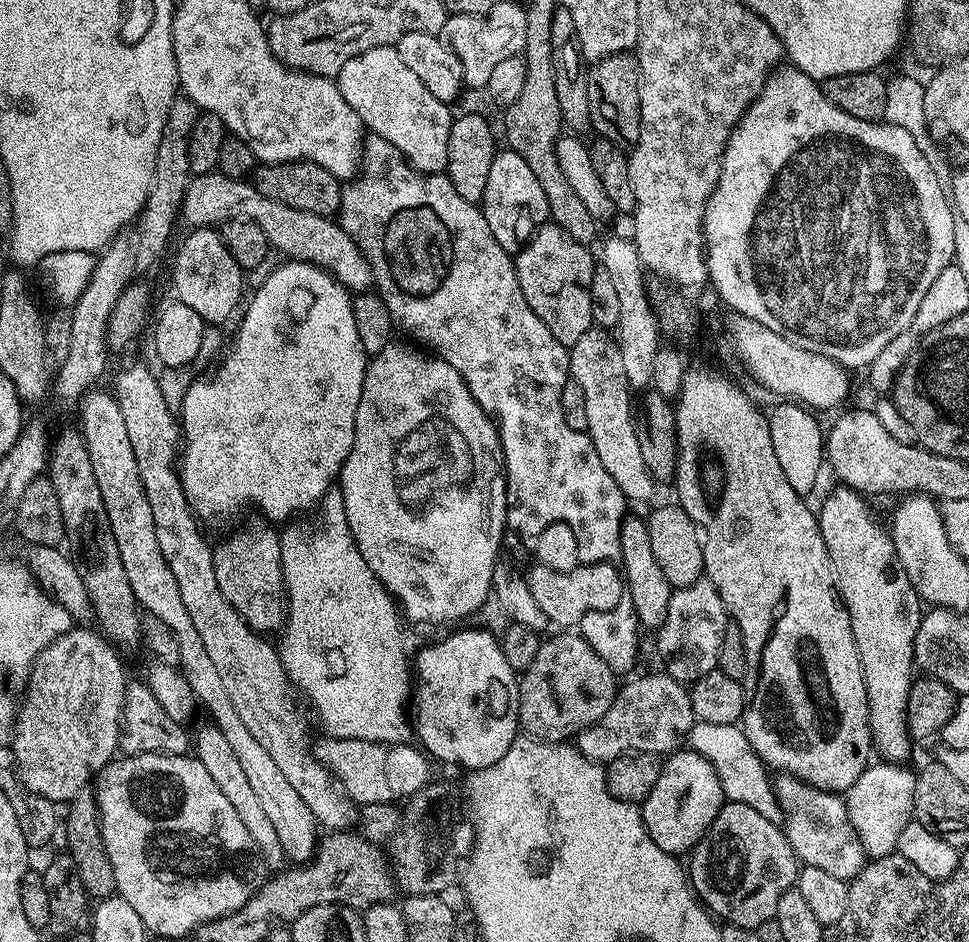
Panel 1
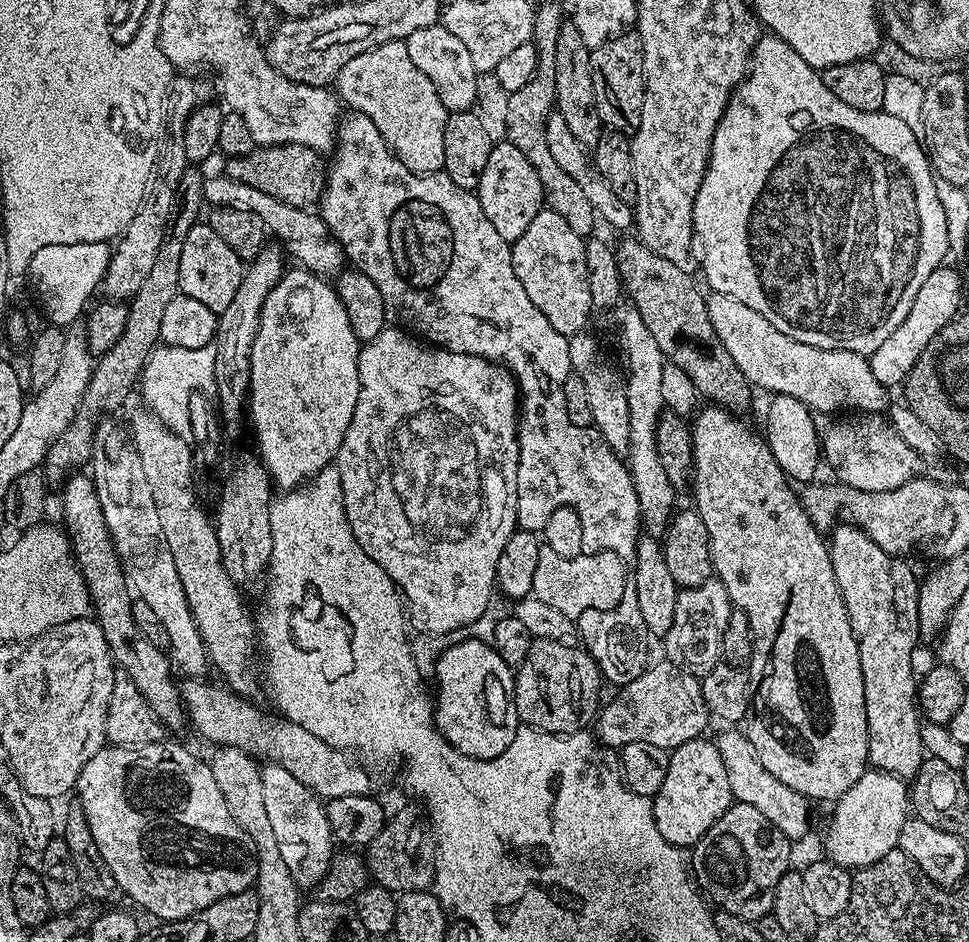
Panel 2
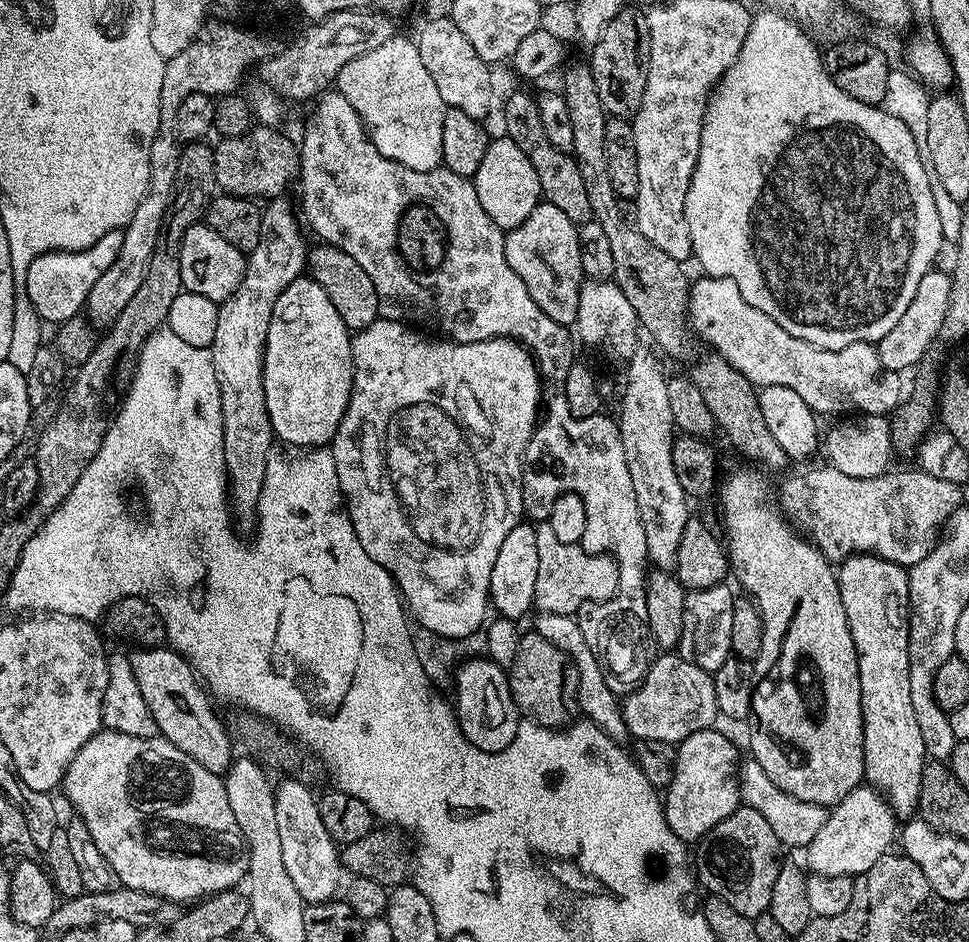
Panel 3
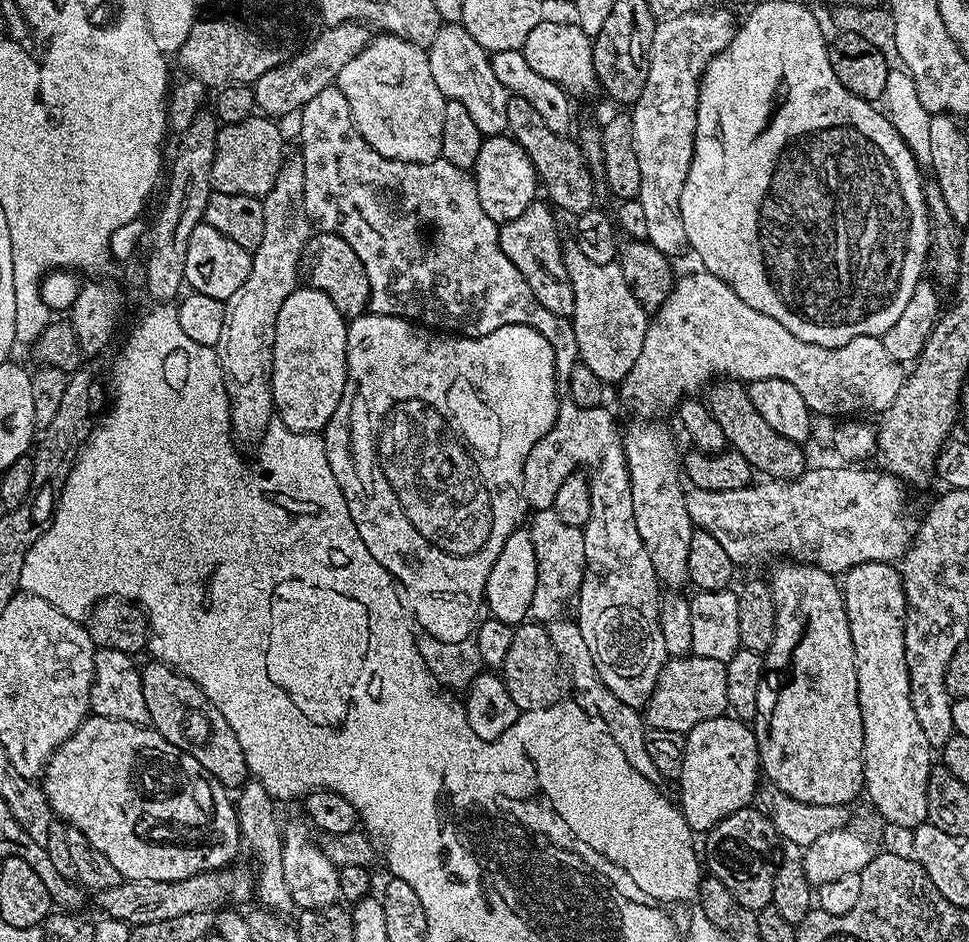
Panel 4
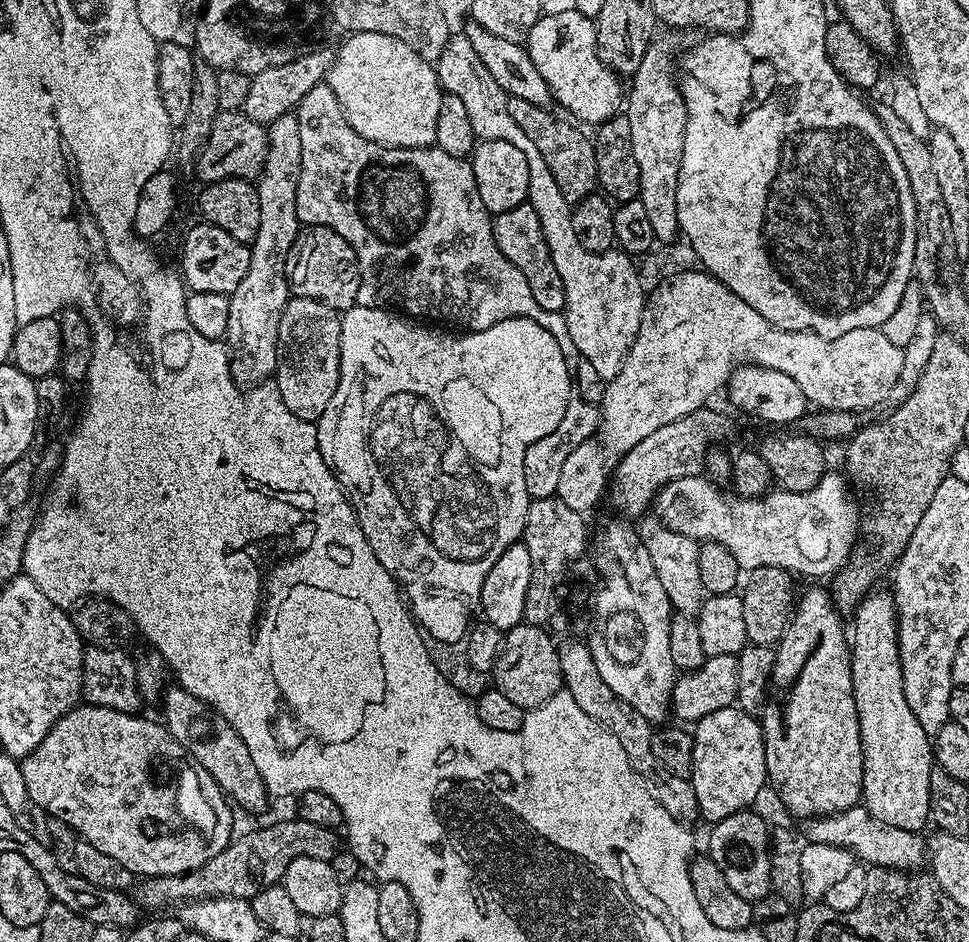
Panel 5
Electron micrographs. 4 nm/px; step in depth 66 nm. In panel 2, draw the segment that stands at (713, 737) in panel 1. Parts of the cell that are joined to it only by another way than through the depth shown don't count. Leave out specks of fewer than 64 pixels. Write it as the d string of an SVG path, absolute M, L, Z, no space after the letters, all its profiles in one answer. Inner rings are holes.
M724 730L720 737L715 737L714 743L722 754L722 760L726 762L726 774L730 774L730 790L733 801L754 806L782 834L786 834L788 839L799 842L808 832L808 808L809 801L805 800L802 794L790 790L790 786L782 786L762 762L758 762L758 750L754 750L754 742L750 742L747 735L740 730Z

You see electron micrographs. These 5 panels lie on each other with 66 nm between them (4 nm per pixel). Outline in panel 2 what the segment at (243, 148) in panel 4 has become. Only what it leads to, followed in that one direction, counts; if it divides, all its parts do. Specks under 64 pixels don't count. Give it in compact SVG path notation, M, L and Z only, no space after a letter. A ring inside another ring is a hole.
M301 144L256 146L244 156L231 157L227 161L226 175L232 180L242 182L246 186L254 186L258 190L262 190L262 194L270 194L270 198L278 198L278 202L286 202L286 206L311 209L313 206L319 205L320 195L324 192L326 164L325 161L322 162L320 160L323 160L321 153Z

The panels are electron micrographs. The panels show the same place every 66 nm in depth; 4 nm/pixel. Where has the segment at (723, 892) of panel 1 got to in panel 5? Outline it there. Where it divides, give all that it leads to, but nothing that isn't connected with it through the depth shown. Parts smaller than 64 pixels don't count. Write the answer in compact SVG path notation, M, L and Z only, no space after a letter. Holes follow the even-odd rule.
M745 810L715 821L711 828L706 855L714 861L718 870L722 870L722 878L726 878L730 890L750 902L769 895L772 892L770 825L756 810Z

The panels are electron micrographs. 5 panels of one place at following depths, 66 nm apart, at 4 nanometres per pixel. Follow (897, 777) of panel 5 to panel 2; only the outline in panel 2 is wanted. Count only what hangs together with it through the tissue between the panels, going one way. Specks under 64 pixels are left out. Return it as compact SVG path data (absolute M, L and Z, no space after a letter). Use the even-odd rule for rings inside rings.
M851 522L835 525L830 536L830 551L834 578L846 602L850 626L856 635L858 654L862 662L868 719L868 763L873 769L888 772L892 776L911 778L926 759L920 733L922 717L918 711L918 680L917 677L912 677L912 651L916 648L916 640L921 639L918 626L918 576L912 573L907 559L891 556L886 550L882 550L882 546L878 546L878 542L874 542L874 538L870 538Z

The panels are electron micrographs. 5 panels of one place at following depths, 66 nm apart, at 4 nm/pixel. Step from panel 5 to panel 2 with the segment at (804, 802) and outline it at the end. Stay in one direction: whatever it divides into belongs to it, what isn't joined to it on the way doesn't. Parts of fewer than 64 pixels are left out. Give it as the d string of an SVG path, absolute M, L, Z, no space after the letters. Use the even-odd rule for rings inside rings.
M704 406L695 413L694 419L690 424L690 431L692 434L692 470L690 473L690 485L692 484L692 496L696 499L694 510L702 518L702 522L706 522L706 534L710 538L710 554L712 555L712 571L715 579L722 582L722 586L726 586L726 594L730 594L733 605L740 608L746 614L746 618L750 622L750 630L752 631L752 663L748 665L746 671L752 682L752 706L746 717L746 735L750 742L754 742L754 750L758 750L758 762L762 762L762 766L766 766L766 770L770 770L770 774L774 774L774 778L778 778L778 782L782 782L782 786L790 786L790 790L794 790L798 794L802 794L805 800L815 802L815 800L829 800L835 802L839 800L842 794L846 794L846 790L850 790L850 786L854 786L854 782L858 782L858 778L862 778L862 774L869 771L870 765L868 763L868 719L866 718L866 698L864 697L864 683L862 682L862 662L858 654L858 642L856 635L852 632L850 626L850 618L846 610L846 602L840 593L838 582L834 578L834 566L832 565L832 554L830 551L830 544L822 533L815 528L810 522L810 518L806 514L804 505L798 492L795 492L793 485L790 483L787 476L784 475L783 470L778 466L778 462L774 458L774 454L770 450L767 439L763 435L760 436L751 428L750 425L744 421L739 415L727 412L724 408L719 406Z

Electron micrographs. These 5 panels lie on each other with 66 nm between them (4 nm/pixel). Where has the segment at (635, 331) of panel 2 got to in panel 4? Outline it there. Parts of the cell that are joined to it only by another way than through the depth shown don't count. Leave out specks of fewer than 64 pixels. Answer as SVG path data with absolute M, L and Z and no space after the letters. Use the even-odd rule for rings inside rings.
M638 422L642 424L632 425L628 433L623 433L622 439L624 442L624 457L628 463L628 473L632 479L632 501L634 502L634 526L638 526L638 535L642 537L642 546L646 546L646 554L650 554L650 563L654 566L656 571L656 577L660 579L661 585L668 590L680 590L683 589L683 584L689 583L688 579L688 559L690 558L690 538L694 531L694 525L690 518L686 506L684 505L684 497L686 495L685 489L680 489L680 480L682 484L682 464L678 459L676 460L676 452L672 446L672 436L663 428L660 424L652 424L656 422Z

